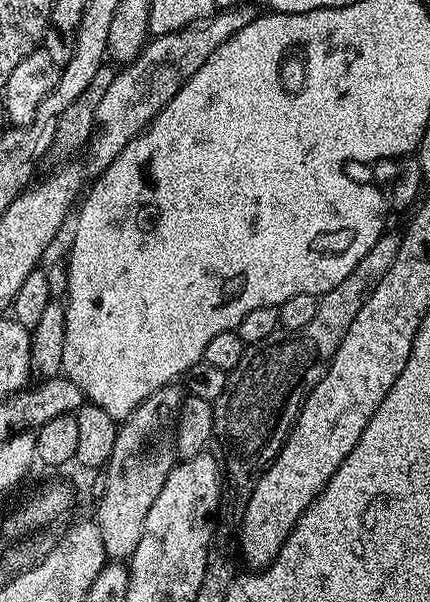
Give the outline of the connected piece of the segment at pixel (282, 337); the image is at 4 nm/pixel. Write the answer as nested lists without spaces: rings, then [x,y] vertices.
[[[391,230],[384,231],[383,237],[375,243],[373,250],[369,250],[369,254],[365,254],[365,258],[361,258],[361,262],[357,262],[357,266],[353,266],[353,270],[349,270],[349,275],[341,282],[337,282],[337,286],[333,286],[333,290],[329,290],[319,297],[317,314],[313,314],[313,319],[307,325],[301,326],[301,330],[292,332],[282,330],[274,332],[269,334],[269,338],[250,345],[244,351],[241,362],[237,362],[235,369],[228,375],[227,385],[221,398],[213,401],[213,430],[209,445],[211,455],[219,464],[221,484],[225,489],[221,496],[217,516],[218,535],[220,532],[223,536],[238,537],[239,528],[243,525],[245,506],[253,494],[255,484],[262,476],[264,468],[282,450],[283,443],[295,425],[304,400],[329,370],[329,366],[333,362],[333,354],[337,354],[337,346],[341,346],[345,334],[349,334],[349,326],[353,326],[353,318],[357,318],[357,310],[361,310],[361,306],[371,292],[377,290],[377,286],[381,286],[381,278],[385,278],[385,274],[389,274],[389,266],[393,266],[399,253],[399,242],[398,235],[394,236]]]

